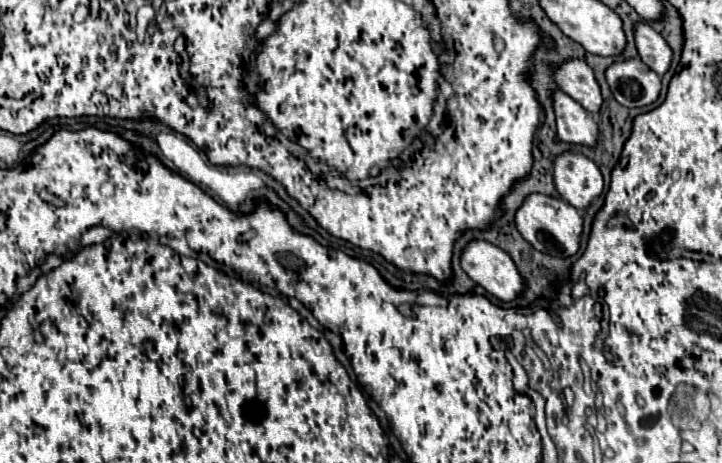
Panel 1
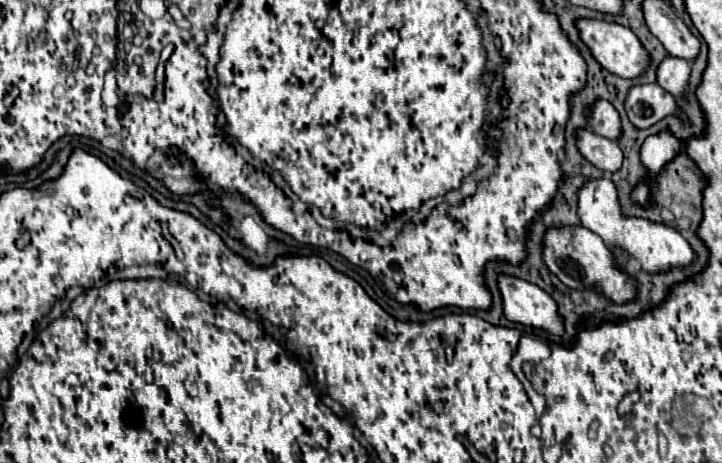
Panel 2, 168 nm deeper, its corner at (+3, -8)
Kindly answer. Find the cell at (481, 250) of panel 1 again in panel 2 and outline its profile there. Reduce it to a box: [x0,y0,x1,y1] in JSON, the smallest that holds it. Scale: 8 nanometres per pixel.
[497,274,563,334]

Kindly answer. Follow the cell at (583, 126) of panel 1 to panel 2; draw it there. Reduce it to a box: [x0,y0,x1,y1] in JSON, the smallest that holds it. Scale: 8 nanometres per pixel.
[575,128,623,172]

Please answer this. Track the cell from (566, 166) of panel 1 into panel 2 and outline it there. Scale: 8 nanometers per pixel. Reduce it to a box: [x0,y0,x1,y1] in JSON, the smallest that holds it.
[577,178,693,272]

